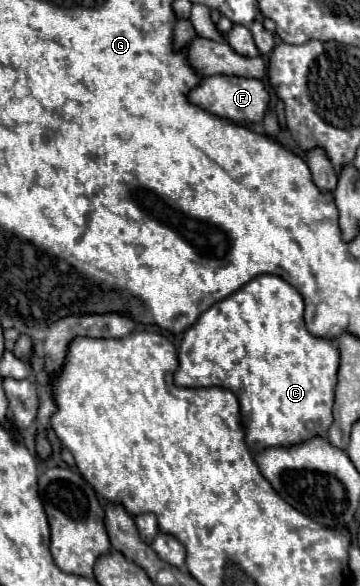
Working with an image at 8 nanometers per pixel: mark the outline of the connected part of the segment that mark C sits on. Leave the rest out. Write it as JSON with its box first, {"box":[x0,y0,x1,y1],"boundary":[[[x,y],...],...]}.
{"box":[175,274,339,454],"boundary":[[[263,274],[247,282],[231,296],[215,302],[199,320],[185,330],[179,346],[179,370],[175,386],[209,388],[221,386],[231,390],[241,406],[241,418],[247,426],[245,442],[253,454],[275,446],[297,446],[303,440],[325,436],[333,424],[333,392],[337,382],[339,350],[333,340],[315,338],[303,322],[303,298],[283,278]]]}

